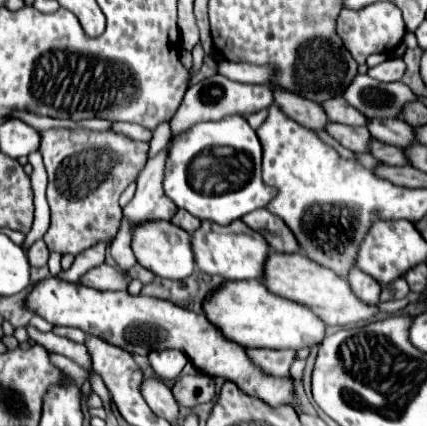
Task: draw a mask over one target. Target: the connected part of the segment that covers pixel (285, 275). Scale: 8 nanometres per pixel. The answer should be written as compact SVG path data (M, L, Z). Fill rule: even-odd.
M271 252L267 260L267 280L265 286L287 300L307 304L327 326L353 326L353 324L367 324L379 314L377 304L367 304L355 296L347 278L337 276L329 268L317 264L315 260L307 258L305 254L277 254Z

